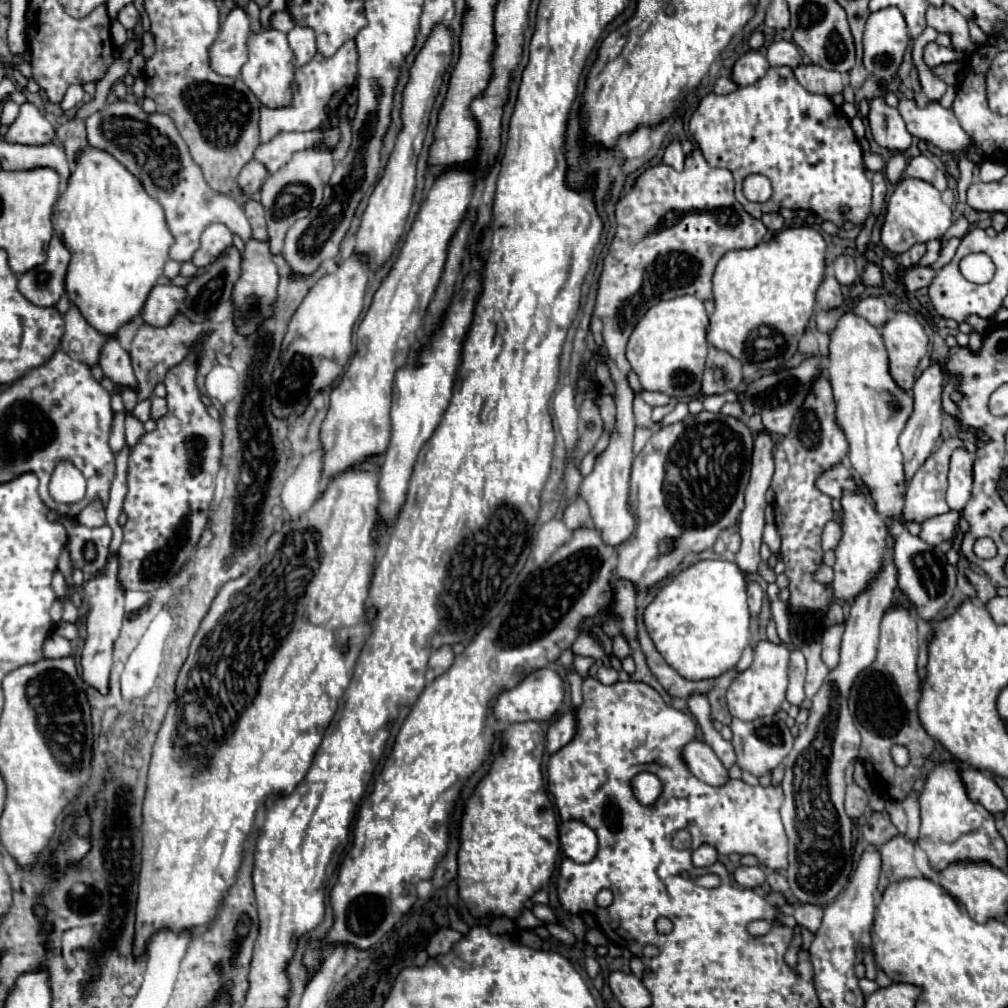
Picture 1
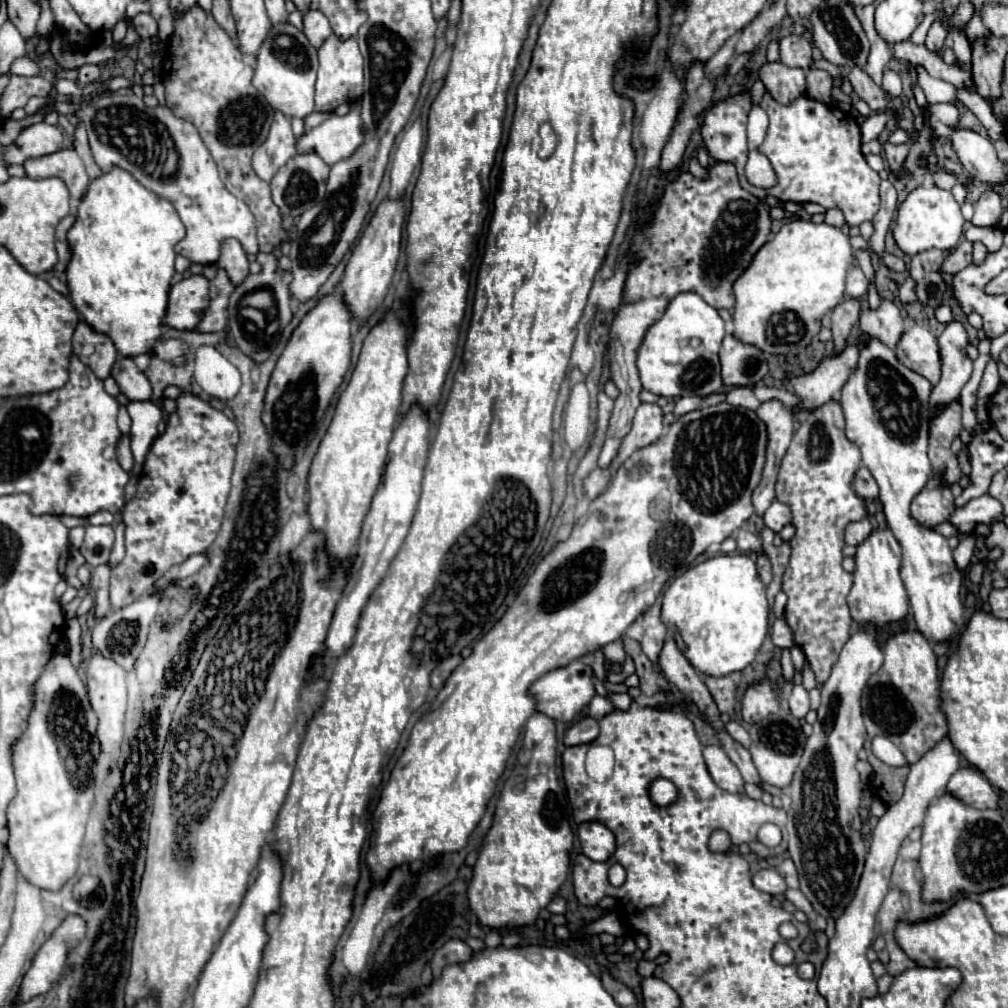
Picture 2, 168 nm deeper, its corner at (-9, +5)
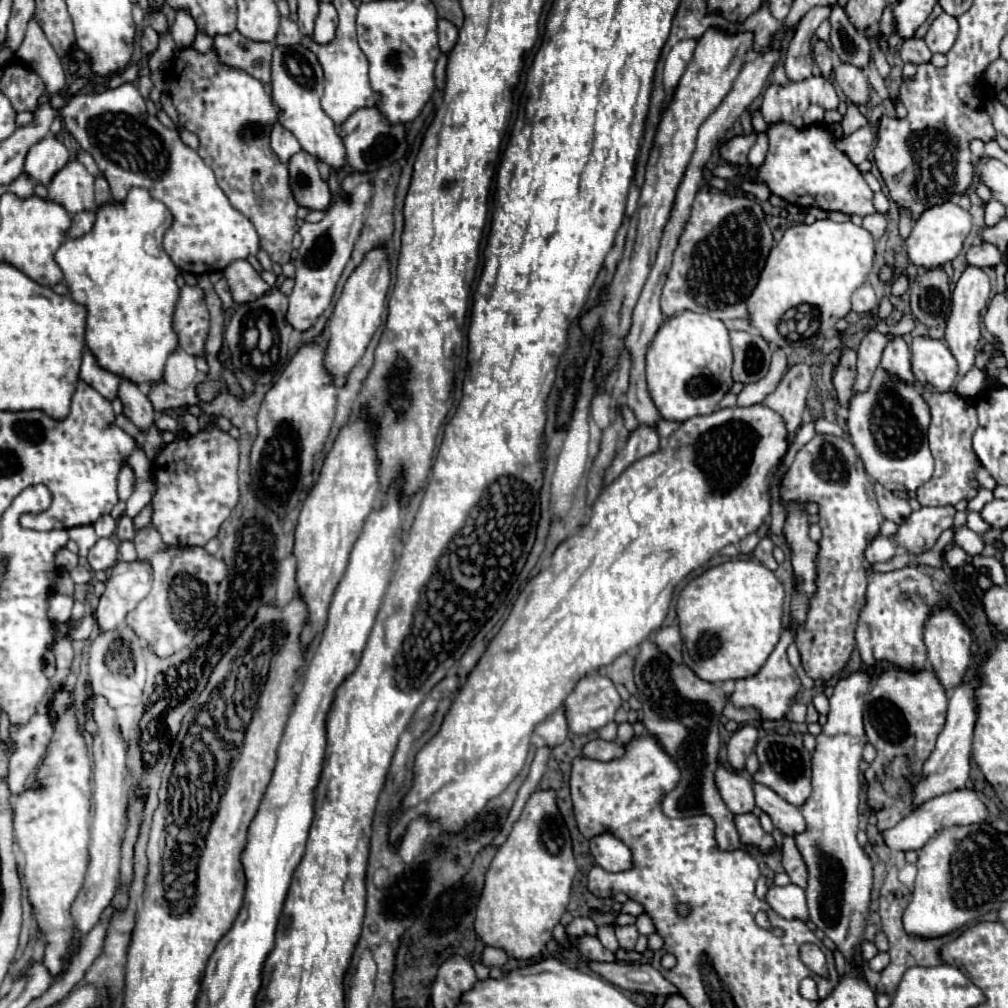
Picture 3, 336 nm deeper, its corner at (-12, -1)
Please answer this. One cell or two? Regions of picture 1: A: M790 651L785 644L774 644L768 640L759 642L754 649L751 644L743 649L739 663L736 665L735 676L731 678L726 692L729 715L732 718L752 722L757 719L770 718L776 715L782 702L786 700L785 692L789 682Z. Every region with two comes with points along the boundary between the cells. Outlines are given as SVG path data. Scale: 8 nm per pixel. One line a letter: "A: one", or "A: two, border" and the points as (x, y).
A: two, border (754, 649), (751, 663), (743, 671), (737, 673)

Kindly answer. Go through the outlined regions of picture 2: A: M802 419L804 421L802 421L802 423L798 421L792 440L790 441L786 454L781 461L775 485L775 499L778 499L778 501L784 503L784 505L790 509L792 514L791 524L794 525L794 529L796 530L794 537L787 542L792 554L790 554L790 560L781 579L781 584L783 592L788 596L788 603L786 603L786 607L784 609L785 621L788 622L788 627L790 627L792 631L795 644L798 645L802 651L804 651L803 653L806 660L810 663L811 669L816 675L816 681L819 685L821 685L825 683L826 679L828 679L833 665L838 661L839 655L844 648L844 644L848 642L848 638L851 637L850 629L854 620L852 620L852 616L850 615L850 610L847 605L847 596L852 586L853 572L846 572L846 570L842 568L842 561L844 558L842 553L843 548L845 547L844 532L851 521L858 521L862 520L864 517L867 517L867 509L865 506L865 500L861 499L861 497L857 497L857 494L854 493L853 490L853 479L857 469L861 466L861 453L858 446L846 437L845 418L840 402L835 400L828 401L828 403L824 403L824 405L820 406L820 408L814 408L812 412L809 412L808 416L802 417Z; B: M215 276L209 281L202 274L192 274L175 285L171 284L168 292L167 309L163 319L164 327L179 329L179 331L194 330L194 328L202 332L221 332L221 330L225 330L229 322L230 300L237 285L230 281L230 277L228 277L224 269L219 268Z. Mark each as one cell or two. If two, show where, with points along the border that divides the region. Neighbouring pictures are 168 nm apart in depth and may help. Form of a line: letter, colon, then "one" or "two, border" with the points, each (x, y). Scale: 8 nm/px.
A: one
B: two, border (209, 281), (208, 304), (202, 312), (197, 327)

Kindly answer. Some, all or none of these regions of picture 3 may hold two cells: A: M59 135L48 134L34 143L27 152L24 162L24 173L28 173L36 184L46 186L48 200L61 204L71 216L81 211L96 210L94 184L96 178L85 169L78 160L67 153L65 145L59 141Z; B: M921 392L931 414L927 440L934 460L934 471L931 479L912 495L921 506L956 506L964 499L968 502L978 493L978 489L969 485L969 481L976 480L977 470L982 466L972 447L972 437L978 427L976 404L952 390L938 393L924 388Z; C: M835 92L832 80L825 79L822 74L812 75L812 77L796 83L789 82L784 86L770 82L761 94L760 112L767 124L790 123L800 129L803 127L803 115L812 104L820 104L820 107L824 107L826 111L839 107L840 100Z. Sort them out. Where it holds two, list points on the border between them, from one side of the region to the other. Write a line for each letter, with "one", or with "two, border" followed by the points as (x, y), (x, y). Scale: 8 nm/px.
A: two, border (72, 158), (52, 177), (48, 186)
B: one
C: one

